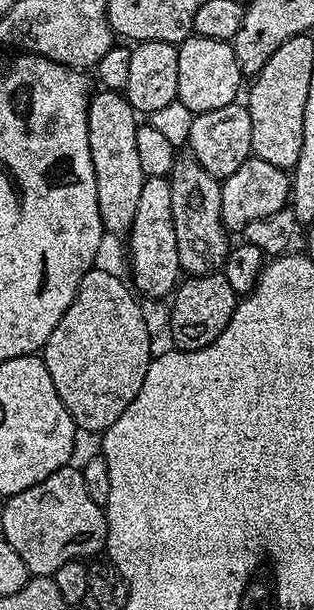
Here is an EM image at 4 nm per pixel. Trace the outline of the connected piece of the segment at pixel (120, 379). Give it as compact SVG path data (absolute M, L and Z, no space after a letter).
M93 267L81 279L77 295L73 303L69 303L69 311L61 315L61 323L53 327L53 335L49 335L41 350L49 379L53 379L53 387L57 387L61 403L65 403L80 430L88 429L96 435L102 434L110 425L117 423L117 419L121 419L129 403L133 403L137 391L141 391L141 383L145 383L147 368L153 360L151 333L147 330L147 321L139 306L140 298L126 280L123 282L117 274L99 268Z

